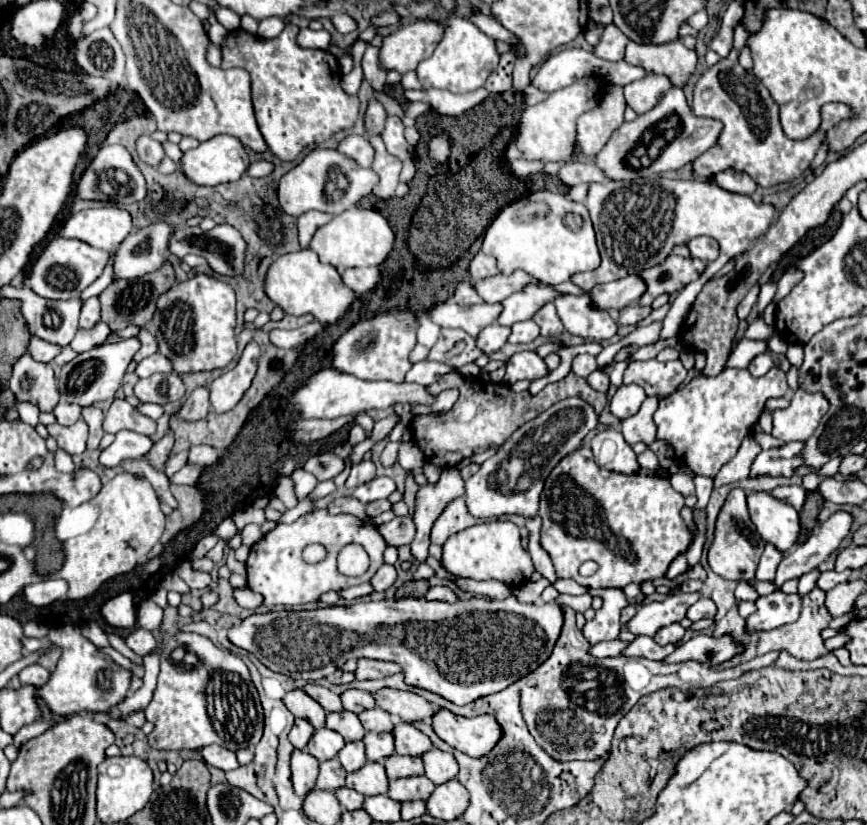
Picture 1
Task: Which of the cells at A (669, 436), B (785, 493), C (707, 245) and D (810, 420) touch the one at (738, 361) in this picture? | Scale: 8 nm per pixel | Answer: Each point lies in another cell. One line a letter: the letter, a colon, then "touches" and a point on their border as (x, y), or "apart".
A: touches (736, 367)
B: apart
C: apart
D: apart

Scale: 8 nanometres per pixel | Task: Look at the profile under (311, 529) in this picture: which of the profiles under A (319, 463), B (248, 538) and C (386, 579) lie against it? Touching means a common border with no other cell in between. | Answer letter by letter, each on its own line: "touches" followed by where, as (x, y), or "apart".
A: apart
B: touches (257, 540)
C: touches (375, 572)

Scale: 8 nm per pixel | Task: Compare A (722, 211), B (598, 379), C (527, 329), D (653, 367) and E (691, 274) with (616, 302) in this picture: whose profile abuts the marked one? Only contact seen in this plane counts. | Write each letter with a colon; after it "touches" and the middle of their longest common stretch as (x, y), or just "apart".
A: touches (612, 280)
B: apart
C: apart
D: apart
E: touches (644, 286)

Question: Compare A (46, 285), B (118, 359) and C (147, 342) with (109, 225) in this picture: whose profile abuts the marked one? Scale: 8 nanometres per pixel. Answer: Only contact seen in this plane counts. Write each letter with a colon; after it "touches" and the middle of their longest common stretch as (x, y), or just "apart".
A: touches (84, 242)
B: apart
C: apart

